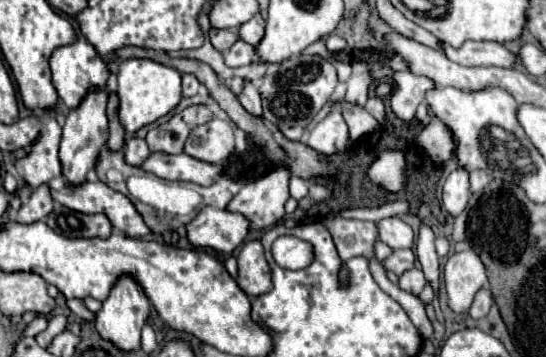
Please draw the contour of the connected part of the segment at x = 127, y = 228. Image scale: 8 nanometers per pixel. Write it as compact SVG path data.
M103 182L65 186L61 192L53 192L53 200L83 214L105 214L115 230L129 237L144 237L151 232L133 202Z

